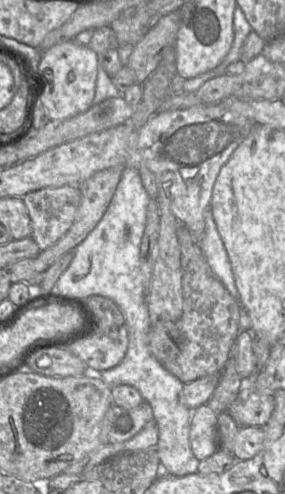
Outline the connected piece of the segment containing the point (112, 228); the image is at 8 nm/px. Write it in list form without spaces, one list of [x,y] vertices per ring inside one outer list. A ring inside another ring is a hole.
[[[125,168],[117,185],[111,202],[102,219],[73,251],[73,258],[58,279],[53,291],[54,295],[78,303],[92,295],[100,295],[115,302],[122,311],[128,330],[128,347],[123,360],[115,367],[105,371],[89,371],[84,375],[97,377],[109,387],[130,385],[136,388],[144,401],[148,402],[153,412],[153,418],[158,427],[158,442],[156,445],[162,472],[173,476],[185,476],[198,472],[199,460],[194,456],[189,444],[189,431],[194,409],[188,409],[179,402],[179,393],[183,384],[176,376],[166,370],[151,354],[148,347],[148,332],[150,327],[149,312],[145,301],[143,274],[140,266],[140,245],[146,226],[147,207],[150,197],[146,192],[136,168]]]

